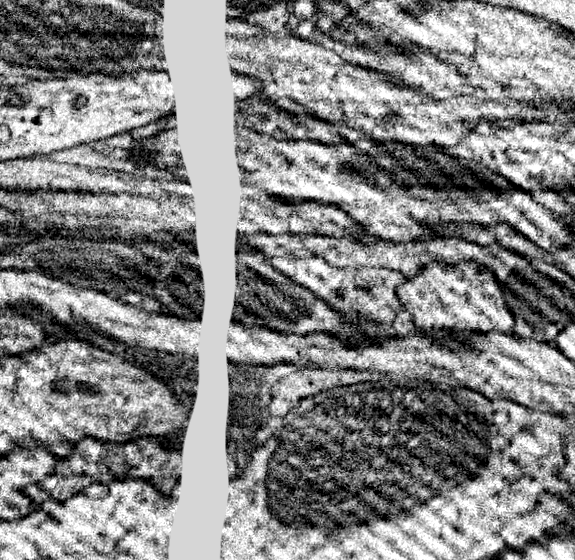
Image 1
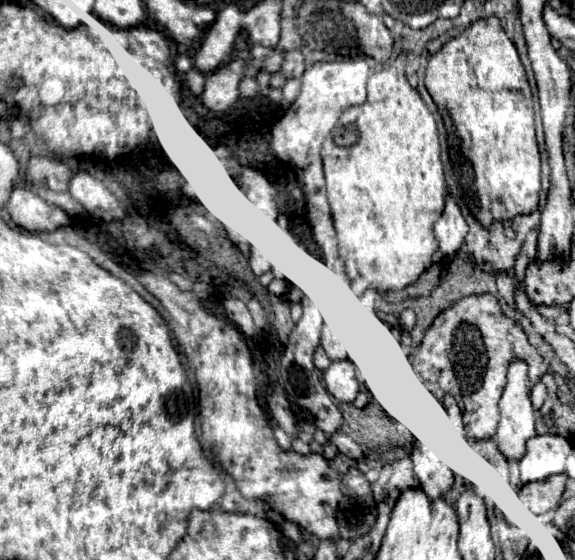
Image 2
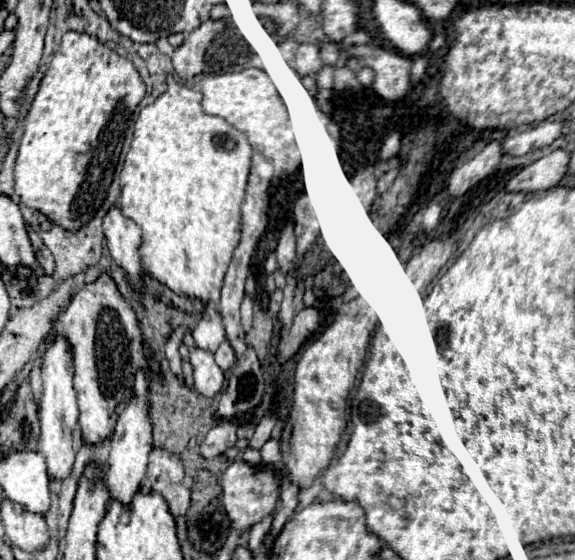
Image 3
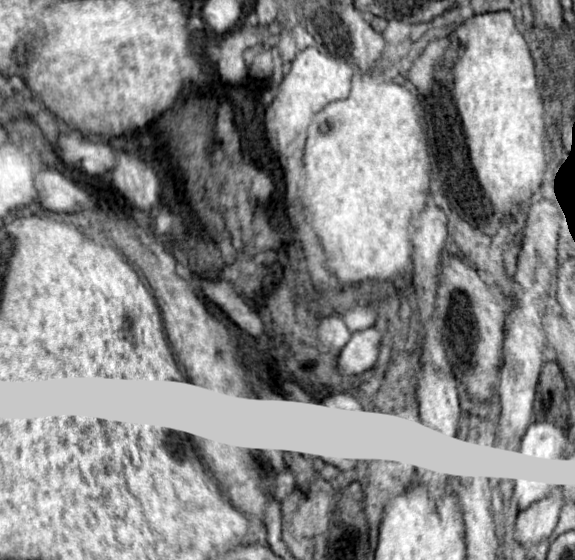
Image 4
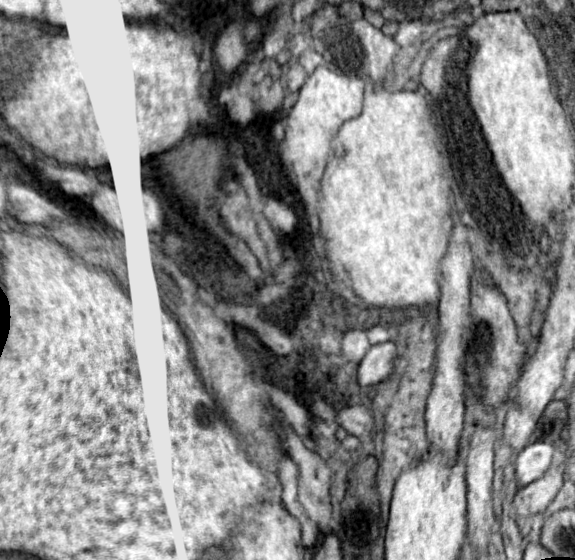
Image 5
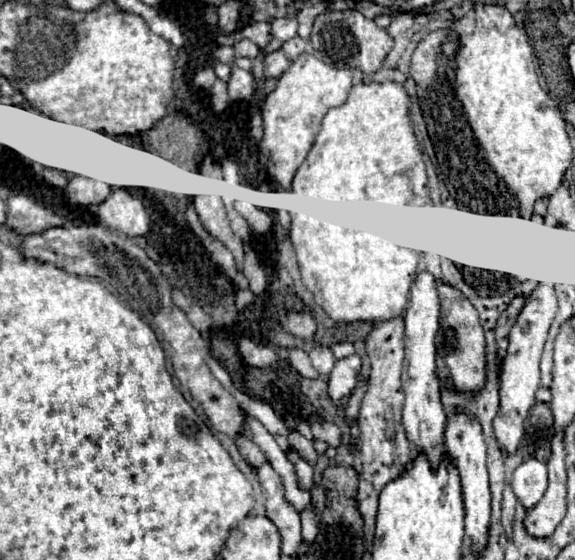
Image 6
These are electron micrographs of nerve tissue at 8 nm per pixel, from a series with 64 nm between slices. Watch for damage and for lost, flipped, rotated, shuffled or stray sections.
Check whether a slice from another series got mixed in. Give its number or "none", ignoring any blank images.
1

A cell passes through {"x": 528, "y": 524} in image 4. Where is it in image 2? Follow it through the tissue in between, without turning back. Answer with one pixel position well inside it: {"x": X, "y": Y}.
{"x": 536, "y": 498}

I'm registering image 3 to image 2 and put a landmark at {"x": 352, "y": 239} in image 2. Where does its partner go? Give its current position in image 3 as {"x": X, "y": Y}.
{"x": 216, "y": 241}

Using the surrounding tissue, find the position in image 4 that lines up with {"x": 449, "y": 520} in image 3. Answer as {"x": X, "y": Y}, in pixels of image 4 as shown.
{"x": 122, "y": 550}

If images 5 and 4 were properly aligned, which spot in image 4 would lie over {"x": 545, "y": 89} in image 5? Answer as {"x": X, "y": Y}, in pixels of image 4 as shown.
{"x": 530, "y": 90}

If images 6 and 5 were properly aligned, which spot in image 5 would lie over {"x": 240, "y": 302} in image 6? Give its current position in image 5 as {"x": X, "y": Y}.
{"x": 266, "y": 297}

